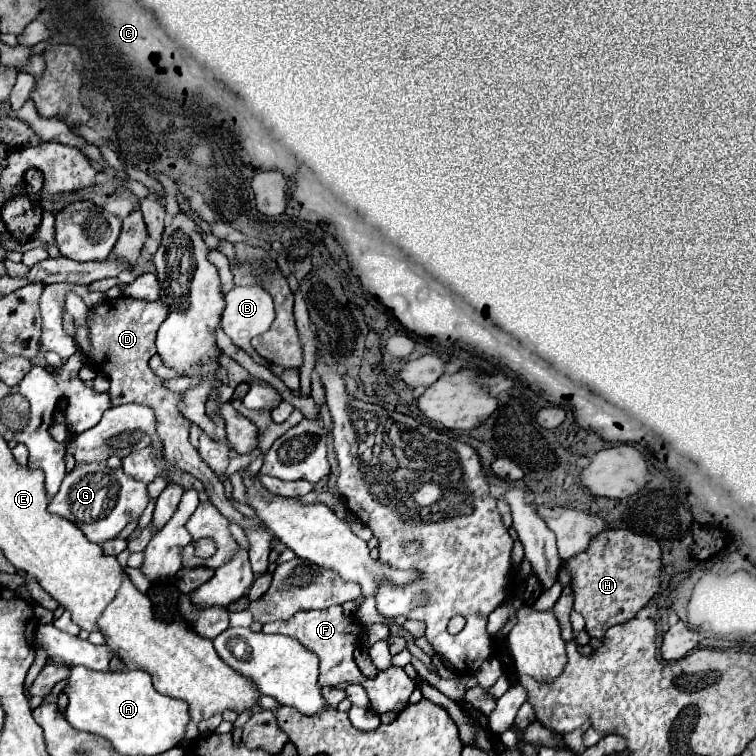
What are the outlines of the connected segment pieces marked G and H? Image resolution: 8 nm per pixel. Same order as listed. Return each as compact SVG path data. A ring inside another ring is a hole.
M83 464L65 474L61 490L49 504L49 512L61 514L79 526L91 542L103 544L115 538L131 520L139 518L147 502L147 484L125 476L123 470L111 470L105 464Z
M605 530L589 542L587 550L565 560L575 596L573 608L585 618L585 630L591 638L601 640L611 626L631 620L659 588L661 548L649 538L631 530Z

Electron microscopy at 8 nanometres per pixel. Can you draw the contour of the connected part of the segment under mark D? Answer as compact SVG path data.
M115 298L107 300L101 306L89 310L89 338L93 344L93 354L89 356L87 364L93 366L95 372L103 372L109 376L111 388L111 402L113 406L121 404L143 404L149 406L157 414L157 434L165 444L165 458L169 464L197 476L197 480L203 482L205 492L211 500L211 504L231 522L245 528L247 516L237 512L229 498L225 496L223 482L213 474L213 470L201 462L199 452L189 444L189 422L179 414L177 402L181 400L181 392L171 392L161 386L161 378L149 368L149 358L157 352L155 350L155 334L169 314L167 306L161 306L159 302L147 302L147 300L135 300L135 298Z

